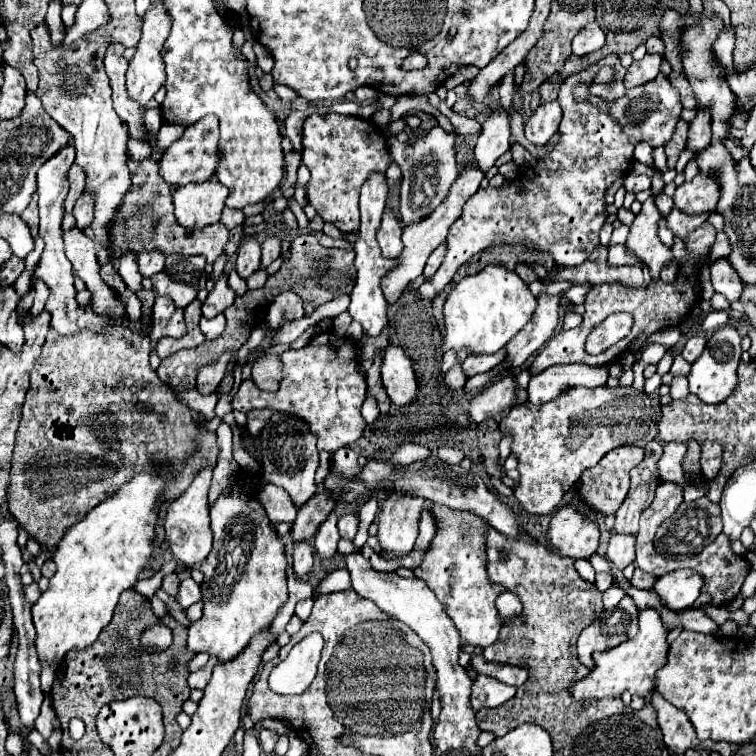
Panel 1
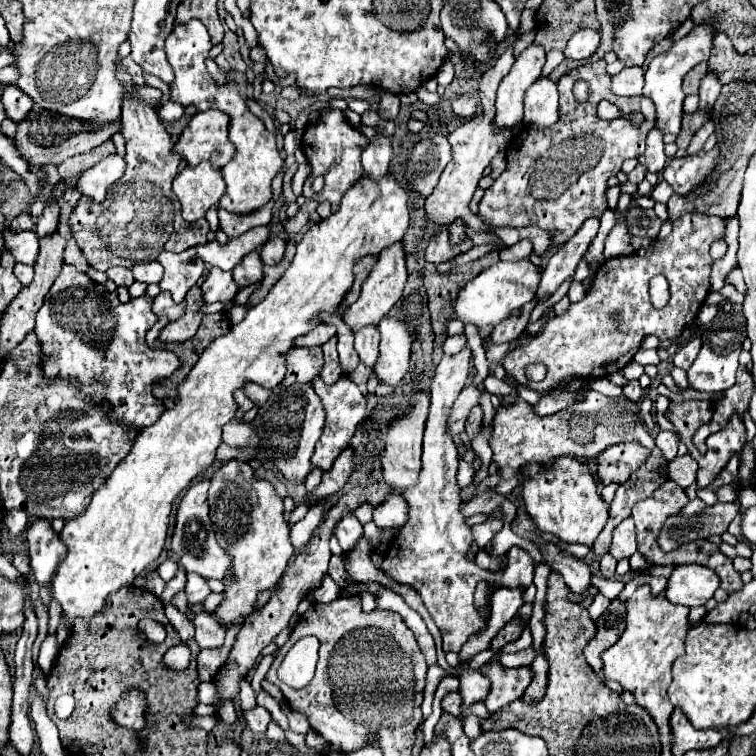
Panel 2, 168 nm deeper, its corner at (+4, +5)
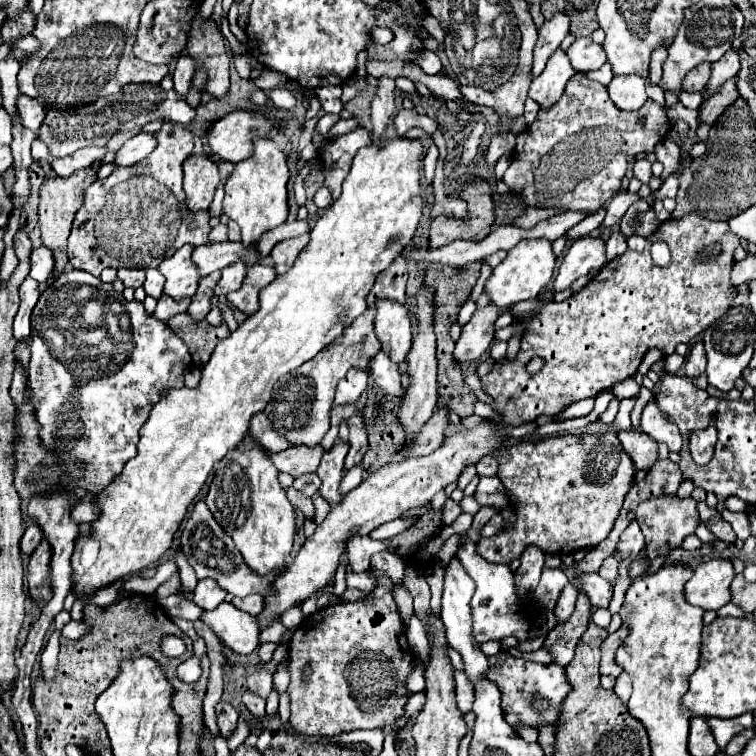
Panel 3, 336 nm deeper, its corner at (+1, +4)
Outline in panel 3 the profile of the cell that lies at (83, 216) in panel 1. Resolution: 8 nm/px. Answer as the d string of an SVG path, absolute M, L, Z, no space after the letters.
M143 131L143 133L135 135L133 139L129 139L129 141L117 151L115 163L117 163L117 167L131 167L131 165L135 165L137 161L141 161L143 157L147 157L155 147L157 147L155 135Z

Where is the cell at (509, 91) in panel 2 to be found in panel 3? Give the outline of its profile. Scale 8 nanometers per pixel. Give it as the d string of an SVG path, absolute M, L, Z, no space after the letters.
M557 13L543 23L543 27L539 29L539 41L535 45L533 73L531 73L533 77L537 77L545 69L553 49L557 49L567 35L569 35L569 17L565 17L565 13Z

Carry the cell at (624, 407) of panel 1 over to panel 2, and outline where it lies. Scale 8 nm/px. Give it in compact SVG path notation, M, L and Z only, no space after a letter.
M586 390L582 392L582 400L548 416L536 414L532 404L516 398L512 406L502 406L496 412L494 432L490 436L490 448L494 450L492 460L500 466L502 474L496 492L512 492L520 484L520 470L526 464L548 464L558 456L594 458L618 442L638 442L646 448L654 448L654 438L642 424L638 402L632 402L626 396L608 398L594 390Z

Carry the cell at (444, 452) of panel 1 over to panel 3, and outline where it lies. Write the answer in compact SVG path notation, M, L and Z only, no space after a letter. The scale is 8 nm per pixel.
M493 455L483 457L477 463L477 475L495 475L495 473L497 473L497 461L495 461Z

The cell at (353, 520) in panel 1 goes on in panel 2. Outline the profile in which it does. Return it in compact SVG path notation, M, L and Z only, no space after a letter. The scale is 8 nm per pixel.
M354 514L344 516L344 518L336 524L334 534L336 534L336 538L338 538L342 550L346 552L346 550L350 550L350 548L356 544L356 540L362 536L362 524L358 522L358 518L356 518Z

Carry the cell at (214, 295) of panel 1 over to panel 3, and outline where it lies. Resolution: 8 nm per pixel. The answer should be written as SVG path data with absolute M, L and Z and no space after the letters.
M237 261L237 263L233 263L233 265L229 265L229 267L225 267L221 273L221 281L217 283L217 287L215 287L215 295L219 297L219 295L227 295L227 293L231 293L231 291L237 291L239 287L241 287L241 281L245 279L245 265L241 265L241 261Z

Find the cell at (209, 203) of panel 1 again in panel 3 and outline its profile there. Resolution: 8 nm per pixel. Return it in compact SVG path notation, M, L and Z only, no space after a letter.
M191 155L183 161L183 189L191 211L209 209L219 183L217 163L207 155Z

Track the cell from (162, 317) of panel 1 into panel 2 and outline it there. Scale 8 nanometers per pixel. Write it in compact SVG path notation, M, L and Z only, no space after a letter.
M160 292L156 298L154 298L154 304L152 304L152 312L158 316L158 318L168 318L170 322L178 320L182 314L184 314L184 302L182 304L176 304L170 296L170 292Z

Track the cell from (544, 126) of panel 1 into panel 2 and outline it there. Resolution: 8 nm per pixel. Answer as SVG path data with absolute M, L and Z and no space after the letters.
M548 78L536 80L526 90L524 100L524 124L536 128L548 128L558 122L558 90Z

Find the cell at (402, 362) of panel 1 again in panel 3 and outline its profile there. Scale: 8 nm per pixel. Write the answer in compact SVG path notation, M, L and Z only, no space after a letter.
M377 301L375 303L375 335L383 345L383 351L391 361L399 363L407 357L411 349L411 319L409 311L397 301Z

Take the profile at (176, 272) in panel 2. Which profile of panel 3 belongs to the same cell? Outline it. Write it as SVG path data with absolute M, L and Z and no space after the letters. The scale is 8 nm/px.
M183 245L157 267L165 277L165 293L173 299L193 297L199 285L199 271L191 261L193 245Z

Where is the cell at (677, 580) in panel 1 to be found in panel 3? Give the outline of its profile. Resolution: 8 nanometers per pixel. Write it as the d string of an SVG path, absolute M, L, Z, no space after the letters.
M713 557L695 569L693 577L685 585L685 597L691 605L703 609L721 609L731 601L733 577L733 563L723 557Z

